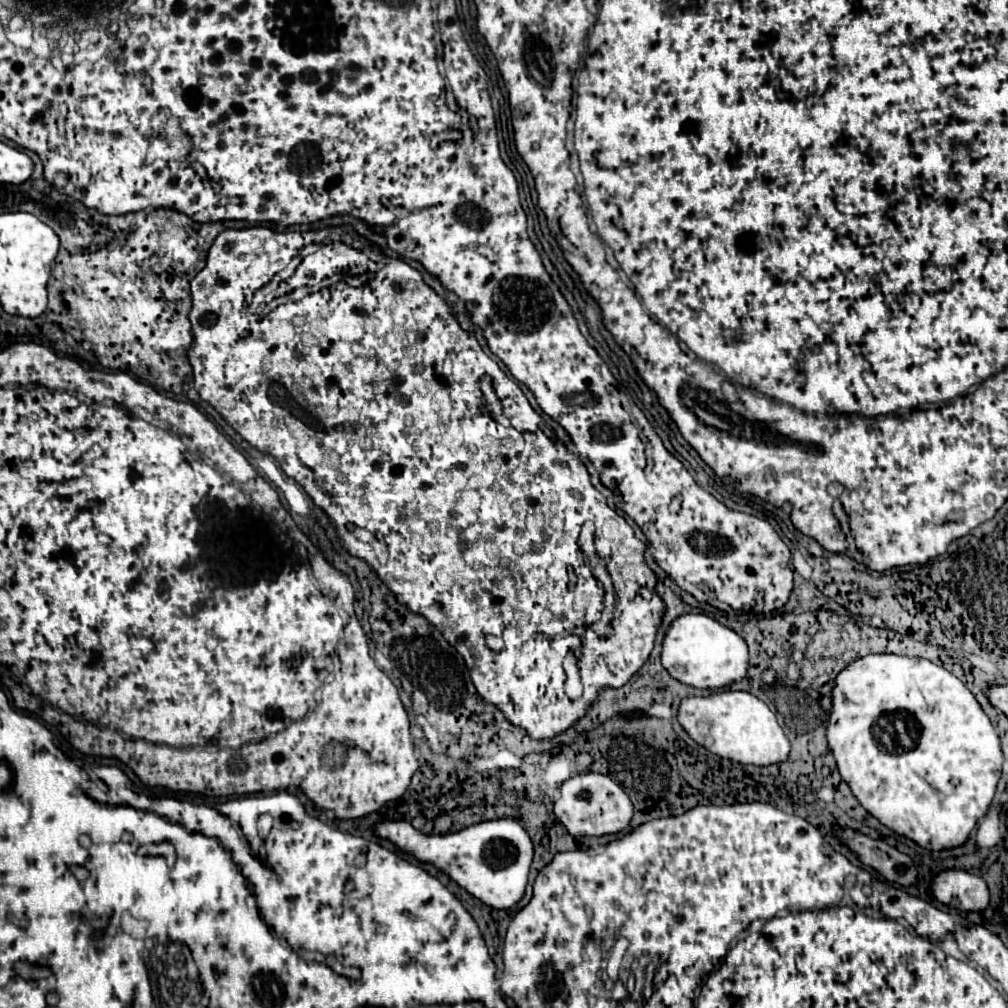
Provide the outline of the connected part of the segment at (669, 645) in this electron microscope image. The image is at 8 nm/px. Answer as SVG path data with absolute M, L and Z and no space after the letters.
M684 614L674 620L670 632L664 638L662 664L670 676L700 690L724 688L742 680L750 670L748 646L744 638L706 614Z

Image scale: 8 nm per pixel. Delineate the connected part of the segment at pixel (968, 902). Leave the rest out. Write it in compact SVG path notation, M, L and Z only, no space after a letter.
M948 870L934 876L932 892L938 902L964 912L980 912L990 904L988 884L964 870Z

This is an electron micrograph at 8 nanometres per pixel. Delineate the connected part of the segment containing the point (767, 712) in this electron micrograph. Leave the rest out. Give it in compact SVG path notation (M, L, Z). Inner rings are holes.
M714 692L710 696L686 698L680 704L678 722L690 734L690 738L696 740L700 746L704 746L712 754L718 754L718 756L728 758L732 762L770 766L770 764L780 764L780 762L788 760L788 754L790 754L790 742L788 742L784 730L780 728L776 714L760 698L756 698L750 692Z

